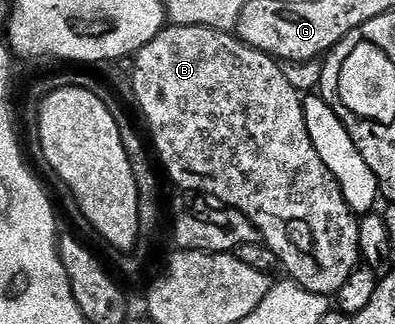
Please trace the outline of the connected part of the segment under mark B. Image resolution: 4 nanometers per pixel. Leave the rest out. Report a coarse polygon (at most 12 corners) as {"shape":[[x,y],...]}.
{"shape":[[173,24],[131,83],[156,159],[300,288],[361,260],[285,68]]}

